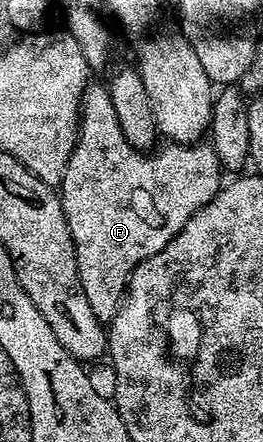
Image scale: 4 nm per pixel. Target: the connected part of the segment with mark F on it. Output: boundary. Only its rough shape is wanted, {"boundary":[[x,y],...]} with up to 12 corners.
{"boundary":[[87,83],[60,195],[113,320],[140,262],[212,202],[206,142],[136,150]]}

